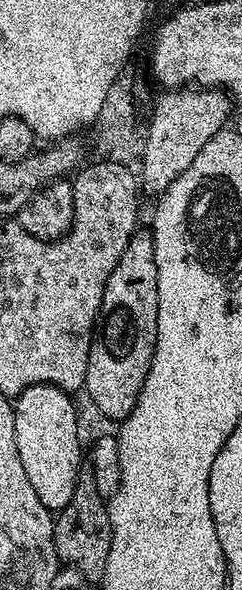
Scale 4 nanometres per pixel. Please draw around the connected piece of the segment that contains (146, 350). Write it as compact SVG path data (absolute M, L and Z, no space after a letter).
M138 231L127 243L123 255L119 255L119 263L115 263L115 271L107 279L107 287L103 291L103 299L99 307L97 324L93 327L93 342L87 359L87 375L85 376L84 396L93 400L93 405L105 417L114 423L125 420L135 407L139 395L143 391L143 383L147 379L147 371L153 362L153 352L157 342L157 268L153 254L153 239L148 232Z

